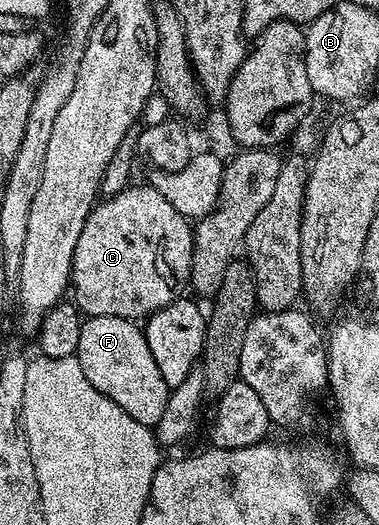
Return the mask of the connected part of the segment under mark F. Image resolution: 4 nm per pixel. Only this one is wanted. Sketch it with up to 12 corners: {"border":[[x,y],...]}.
{"border":[[82,322],[86,381],[155,428],[170,389],[139,322]]}

